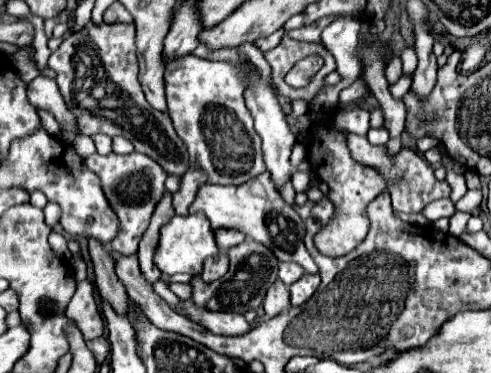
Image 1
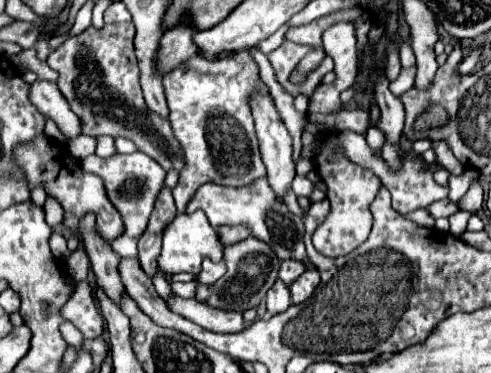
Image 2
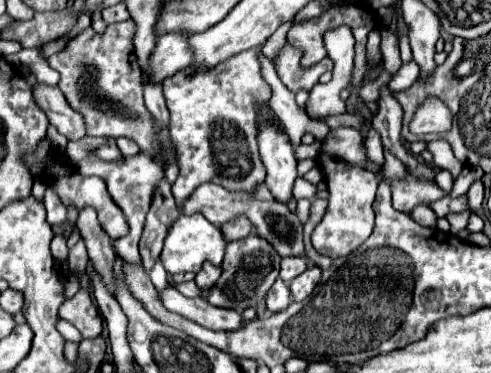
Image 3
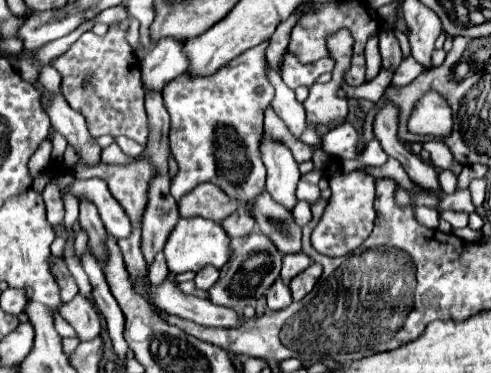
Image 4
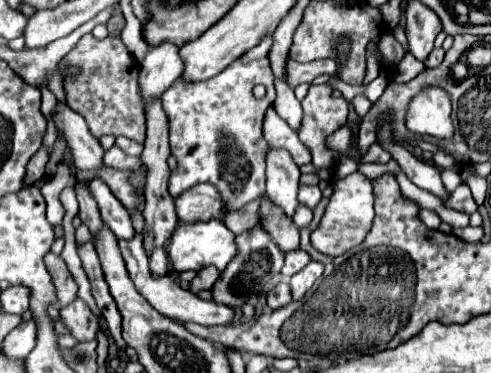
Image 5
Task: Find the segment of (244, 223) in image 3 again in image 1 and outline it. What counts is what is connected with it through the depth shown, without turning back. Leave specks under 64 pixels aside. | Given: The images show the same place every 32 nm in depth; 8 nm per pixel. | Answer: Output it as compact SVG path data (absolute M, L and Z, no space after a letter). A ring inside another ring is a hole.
M218 228L216 230L216 242L218 242L220 250L228 250L228 248L232 248L244 240L246 240L244 232L236 232L234 228Z

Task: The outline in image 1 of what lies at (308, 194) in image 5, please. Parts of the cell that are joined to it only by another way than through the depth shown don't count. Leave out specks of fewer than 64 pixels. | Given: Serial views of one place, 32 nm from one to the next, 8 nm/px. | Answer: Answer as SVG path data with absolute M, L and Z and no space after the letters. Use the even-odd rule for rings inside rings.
M296 172L292 176L292 186L296 192L306 192L310 188L310 172Z

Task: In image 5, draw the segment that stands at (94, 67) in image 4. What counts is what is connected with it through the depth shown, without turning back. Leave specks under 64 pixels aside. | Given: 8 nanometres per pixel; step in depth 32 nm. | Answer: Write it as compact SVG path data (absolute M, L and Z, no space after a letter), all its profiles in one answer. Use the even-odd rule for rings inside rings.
M86 34L76 44L76 48L60 62L60 68L66 68L70 64L80 66L82 72L76 78L64 82L68 106L84 116L92 136L100 138L104 134L122 134L142 144L146 138L146 124L138 90L138 62L128 52L128 48L124 48L120 36L96 40L92 34Z

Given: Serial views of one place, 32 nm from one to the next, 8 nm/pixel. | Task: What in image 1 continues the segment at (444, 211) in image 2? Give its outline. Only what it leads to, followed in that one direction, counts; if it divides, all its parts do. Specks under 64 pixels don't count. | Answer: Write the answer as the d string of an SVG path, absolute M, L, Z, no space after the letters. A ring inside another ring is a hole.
M444 198L444 200L436 200L436 202L430 202L424 210L424 216L428 218L428 220L438 220L438 218L442 218L442 216L452 216L454 212L456 212L456 208L454 208L454 202L450 200L450 198Z

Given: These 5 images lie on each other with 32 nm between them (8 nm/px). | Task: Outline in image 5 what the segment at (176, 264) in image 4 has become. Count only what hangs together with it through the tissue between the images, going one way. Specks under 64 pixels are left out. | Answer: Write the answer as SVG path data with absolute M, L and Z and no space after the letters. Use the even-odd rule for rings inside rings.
M208 220L208 222L192 222L192 224L178 224L172 234L172 244L168 248L168 256L174 264L176 272L184 270L200 270L206 266L214 266L218 272L224 272L224 268L232 262L232 258L238 254L234 234L226 228L222 220Z

